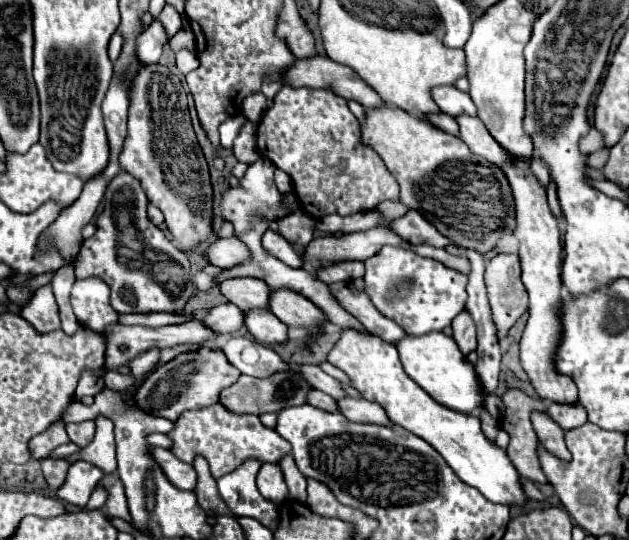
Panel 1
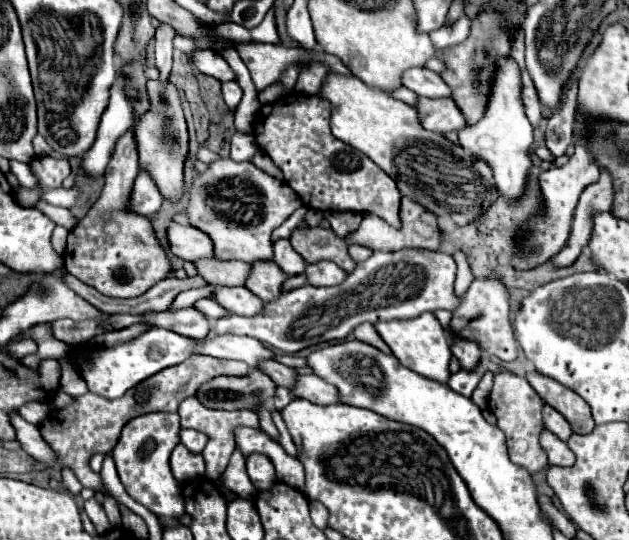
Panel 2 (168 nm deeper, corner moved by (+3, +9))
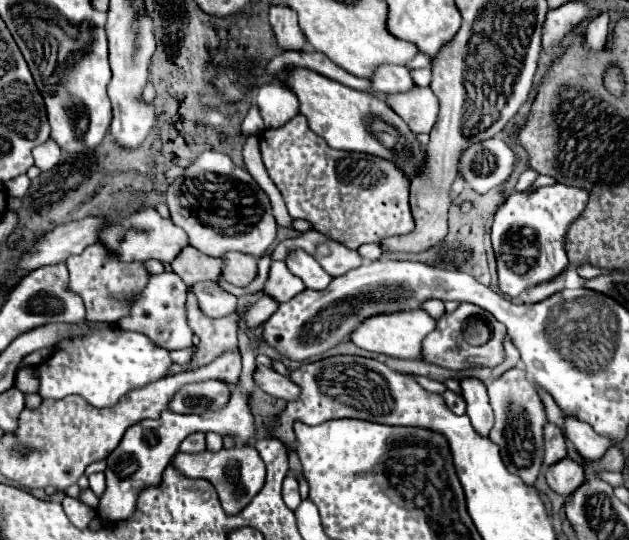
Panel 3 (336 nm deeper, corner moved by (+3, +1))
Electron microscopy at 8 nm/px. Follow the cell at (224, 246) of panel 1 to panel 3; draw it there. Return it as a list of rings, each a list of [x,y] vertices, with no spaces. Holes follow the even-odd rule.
[[[146,208],[138,214],[132,214],[130,218],[122,218],[120,222],[110,224],[106,230],[102,230],[100,242],[104,242],[110,250],[114,250],[126,262],[132,262],[132,260],[146,262],[150,258],[156,258],[164,264],[170,264],[182,252],[184,246],[190,246],[186,234],[178,226],[174,226],[170,220],[164,220],[154,208]]]

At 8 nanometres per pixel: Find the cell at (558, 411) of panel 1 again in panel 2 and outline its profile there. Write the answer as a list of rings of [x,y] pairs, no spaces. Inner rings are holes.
[[[546,404],[544,410],[542,410],[542,416],[544,416],[544,426],[546,426],[546,430],[550,430],[550,432],[552,432],[554,436],[558,436],[560,440],[568,440],[568,438],[570,438],[572,430],[570,430],[566,418],[562,418],[562,414],[558,414],[552,406]]]

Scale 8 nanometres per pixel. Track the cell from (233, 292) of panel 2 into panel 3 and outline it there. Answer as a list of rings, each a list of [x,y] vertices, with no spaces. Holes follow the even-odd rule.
[[[200,282],[192,290],[198,298],[198,304],[200,304],[202,312],[210,318],[230,316],[230,314],[236,314],[236,310],[238,310],[236,296],[220,290],[216,282]]]

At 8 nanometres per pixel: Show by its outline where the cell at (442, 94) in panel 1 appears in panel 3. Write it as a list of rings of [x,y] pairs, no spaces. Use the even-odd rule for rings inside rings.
[[[380,66],[376,70],[376,76],[372,78],[372,84],[378,92],[388,94],[400,94],[412,90],[416,84],[404,66]]]

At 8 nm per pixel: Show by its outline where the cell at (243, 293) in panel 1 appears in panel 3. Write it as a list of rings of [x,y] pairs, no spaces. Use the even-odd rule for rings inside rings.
[[[192,246],[182,250],[182,254],[178,254],[172,262],[172,270],[186,282],[186,286],[194,286],[198,282],[218,282],[222,278],[222,268],[222,258],[210,258]]]

